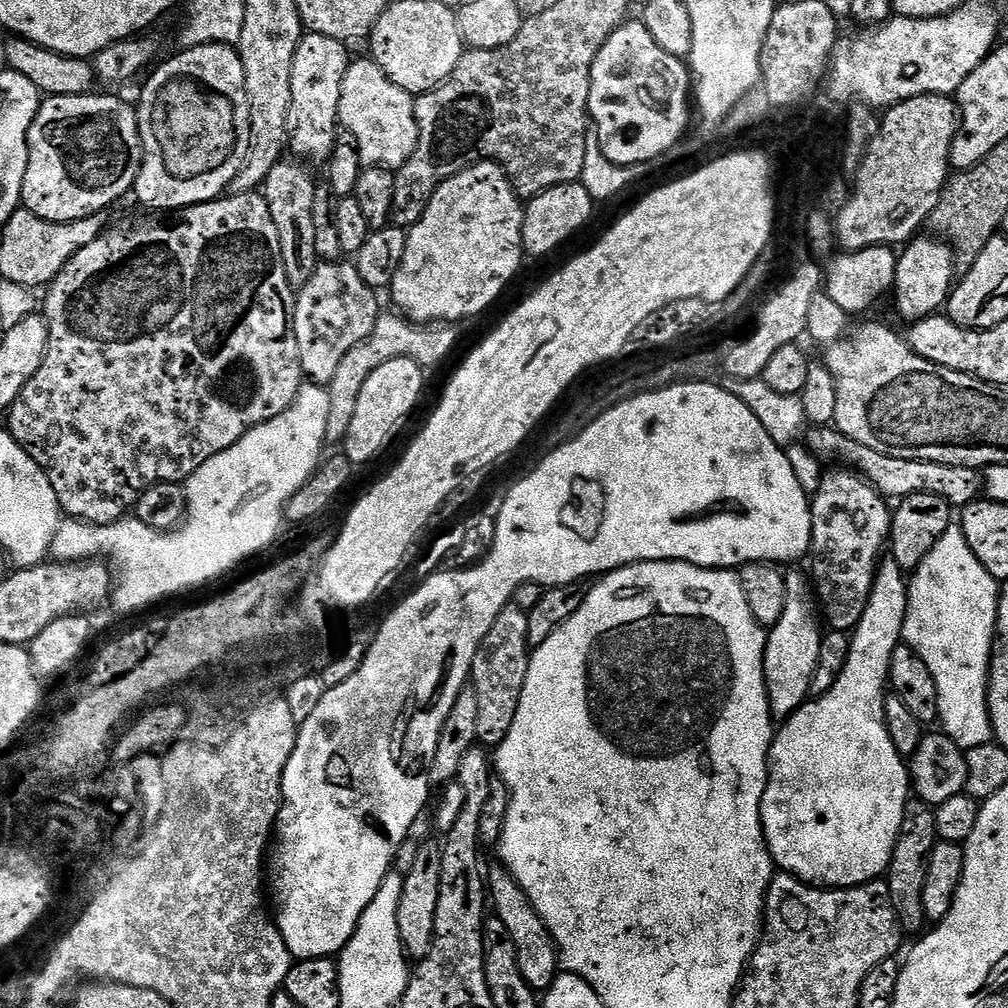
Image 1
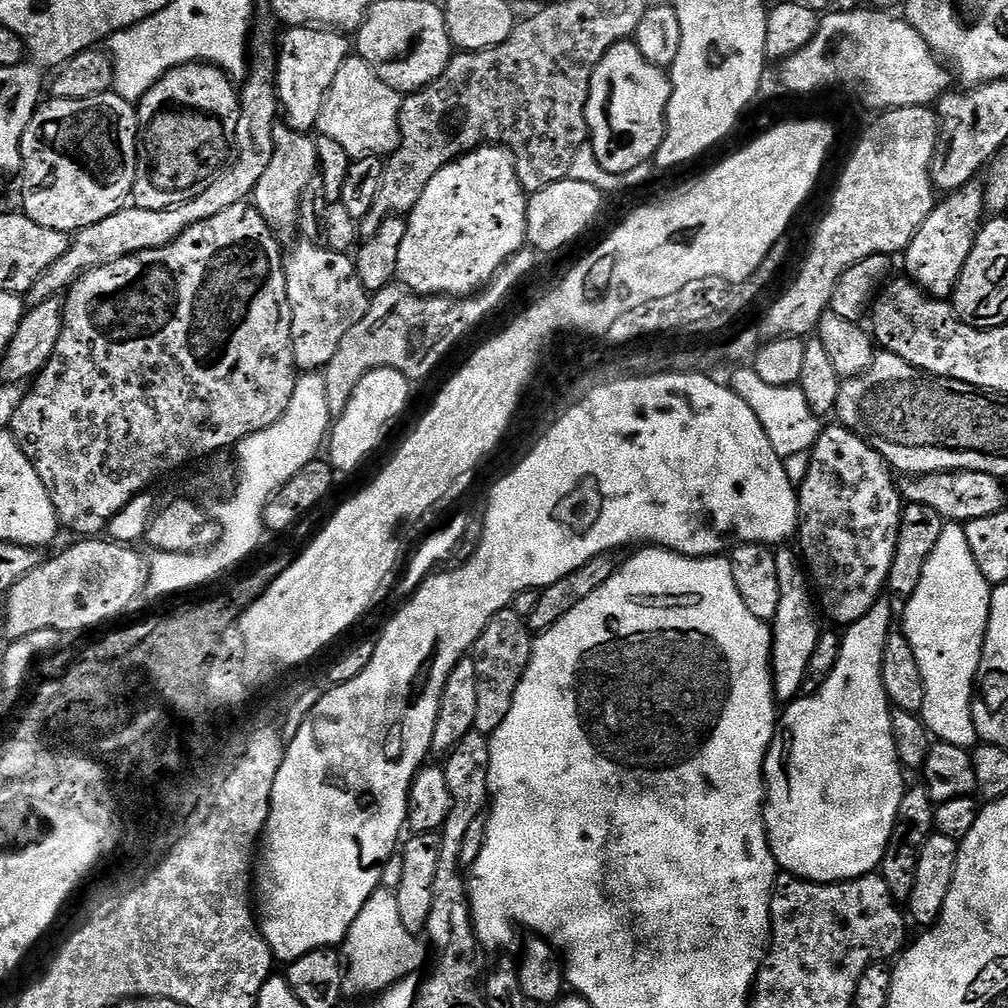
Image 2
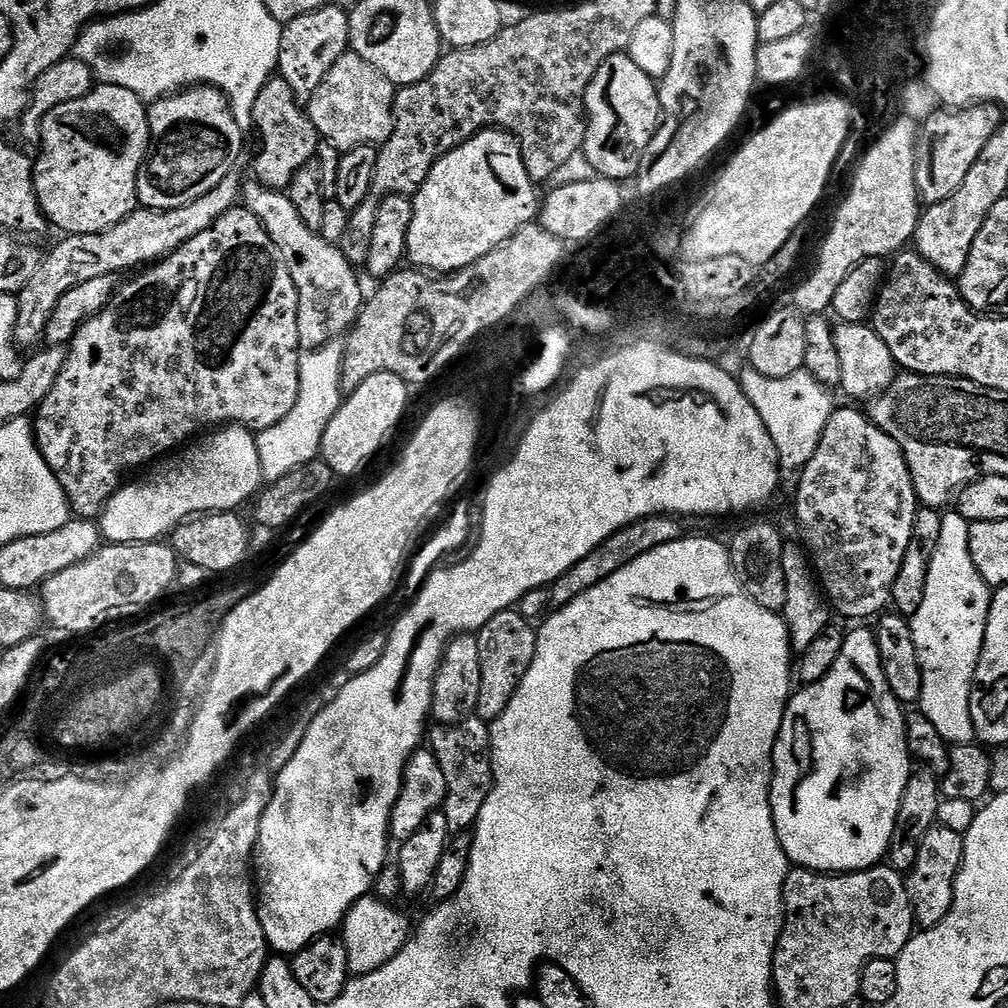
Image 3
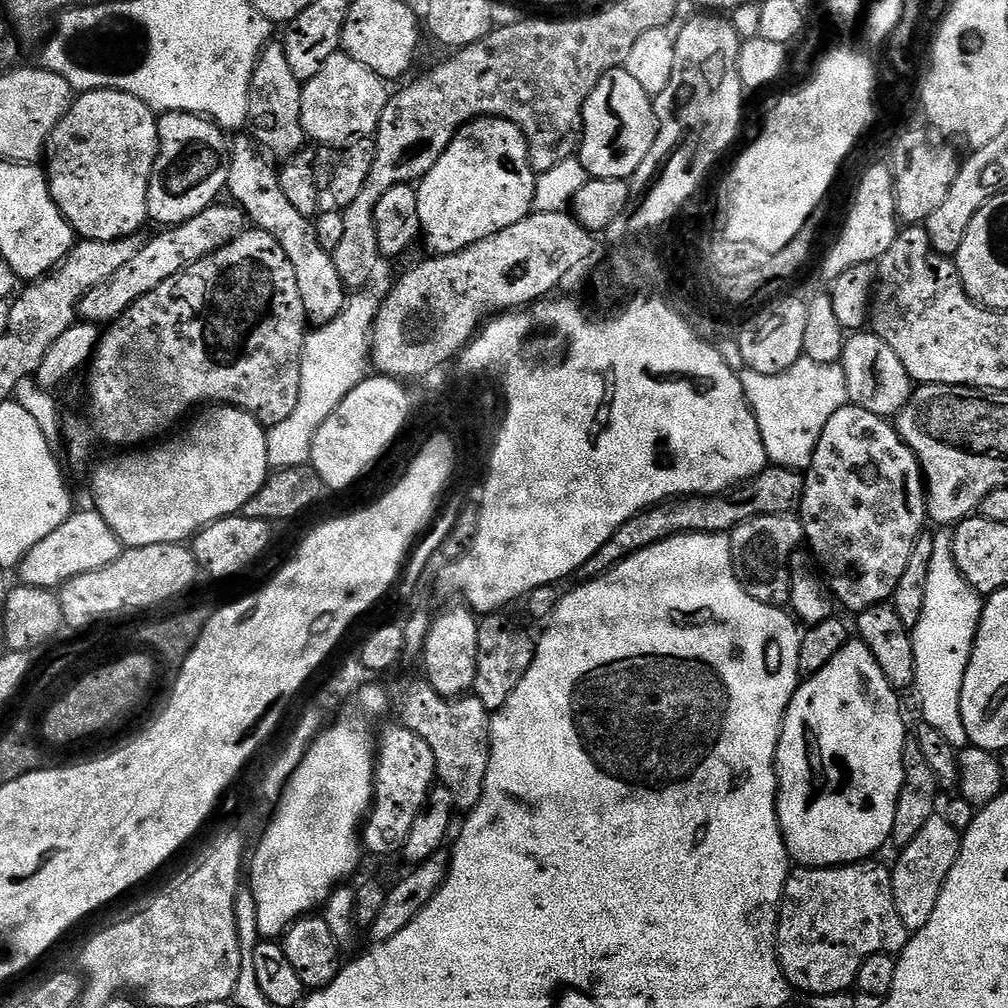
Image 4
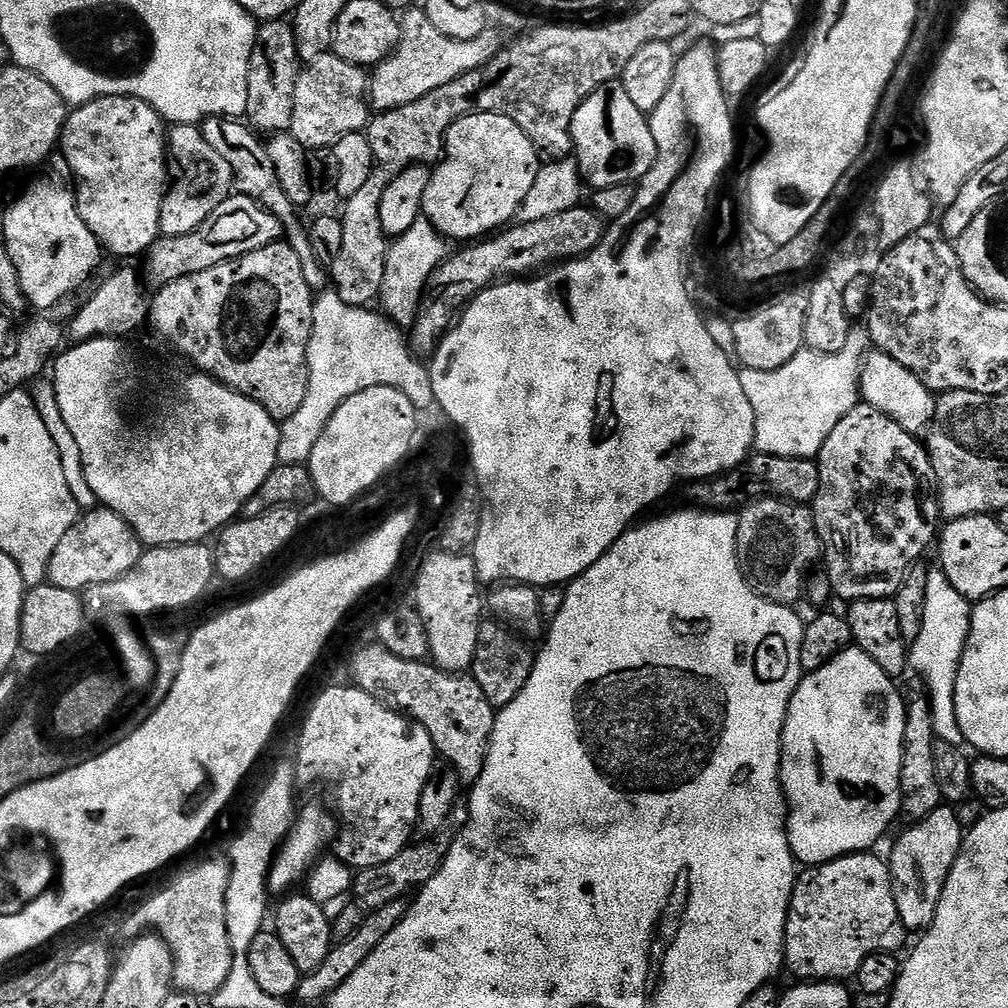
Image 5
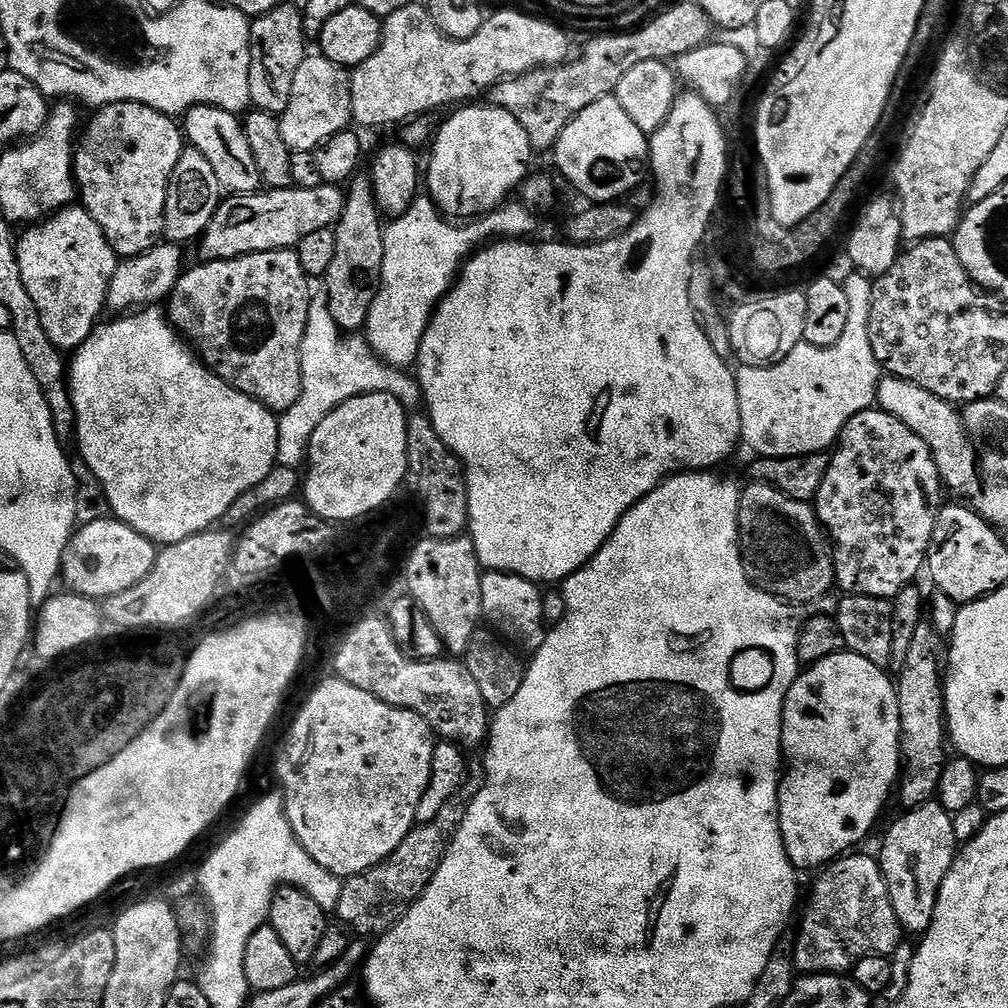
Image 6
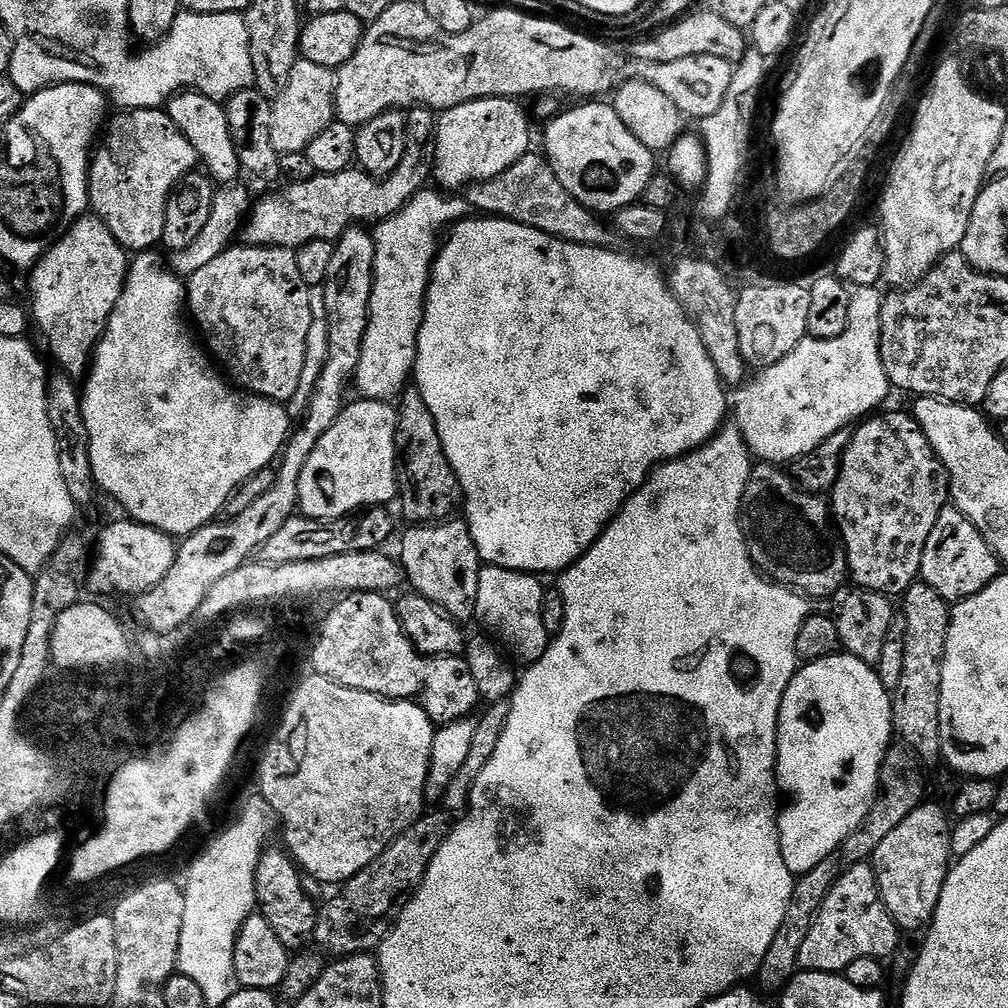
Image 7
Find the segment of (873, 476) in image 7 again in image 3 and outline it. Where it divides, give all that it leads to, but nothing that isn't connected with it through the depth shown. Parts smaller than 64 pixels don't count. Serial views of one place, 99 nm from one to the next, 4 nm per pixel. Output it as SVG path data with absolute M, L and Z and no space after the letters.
M837 407L830 422L826 422L826 430L822 430L822 442L818 442L814 458L810 458L799 476L796 520L800 523L805 546L812 551L810 560L819 587L831 607L856 620L852 622L867 621L864 620L867 616L879 617L889 607L894 578L898 578L898 570L902 570L902 558L906 558L906 546L910 546L910 533L914 531L918 511L914 482L904 452L898 442L869 420L861 409L859 412L856 408Z

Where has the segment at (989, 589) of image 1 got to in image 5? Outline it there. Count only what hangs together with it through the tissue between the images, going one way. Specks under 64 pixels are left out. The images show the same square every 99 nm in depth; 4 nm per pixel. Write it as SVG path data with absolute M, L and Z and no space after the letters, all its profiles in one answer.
M939 570L929 571L926 578L926 614L922 618L922 630L918 630L918 638L910 644L910 668L914 673L924 679L924 684L928 687L926 699L928 705L932 707L932 721L936 731L937 740L945 740L951 744L960 746L964 744L962 726L958 726L958 714L954 706L954 686L958 678L958 666L962 662L964 647L968 645L968 635L972 629L973 605L954 586L950 586L950 578Z

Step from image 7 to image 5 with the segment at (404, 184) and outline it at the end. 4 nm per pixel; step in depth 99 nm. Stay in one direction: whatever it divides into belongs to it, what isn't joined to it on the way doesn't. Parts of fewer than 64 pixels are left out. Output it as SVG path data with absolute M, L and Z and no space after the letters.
M229 194L218 206L218 210L214 210L214 214L210 214L210 218L206 218L202 226L198 226L198 230L190 230L190 234L161 236L154 242L152 249L146 253L147 283L152 283L156 290L165 288L178 278L202 274L202 270L210 270L210 266L218 266L242 254L250 254L254 250L275 244L285 232L285 225L275 212L263 208L257 200L249 196Z

